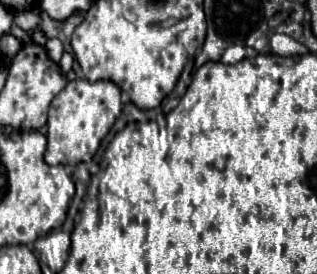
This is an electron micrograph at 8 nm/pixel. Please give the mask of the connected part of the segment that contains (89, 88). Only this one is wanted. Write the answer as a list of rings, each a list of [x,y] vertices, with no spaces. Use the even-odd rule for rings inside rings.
[[[76,78],[68,82],[66,88],[52,100],[48,110],[48,148],[44,154],[46,164],[76,166],[80,162],[90,162],[102,138],[108,134],[114,120],[120,116],[120,110],[120,88],[114,82],[88,82],[86,78]]]

